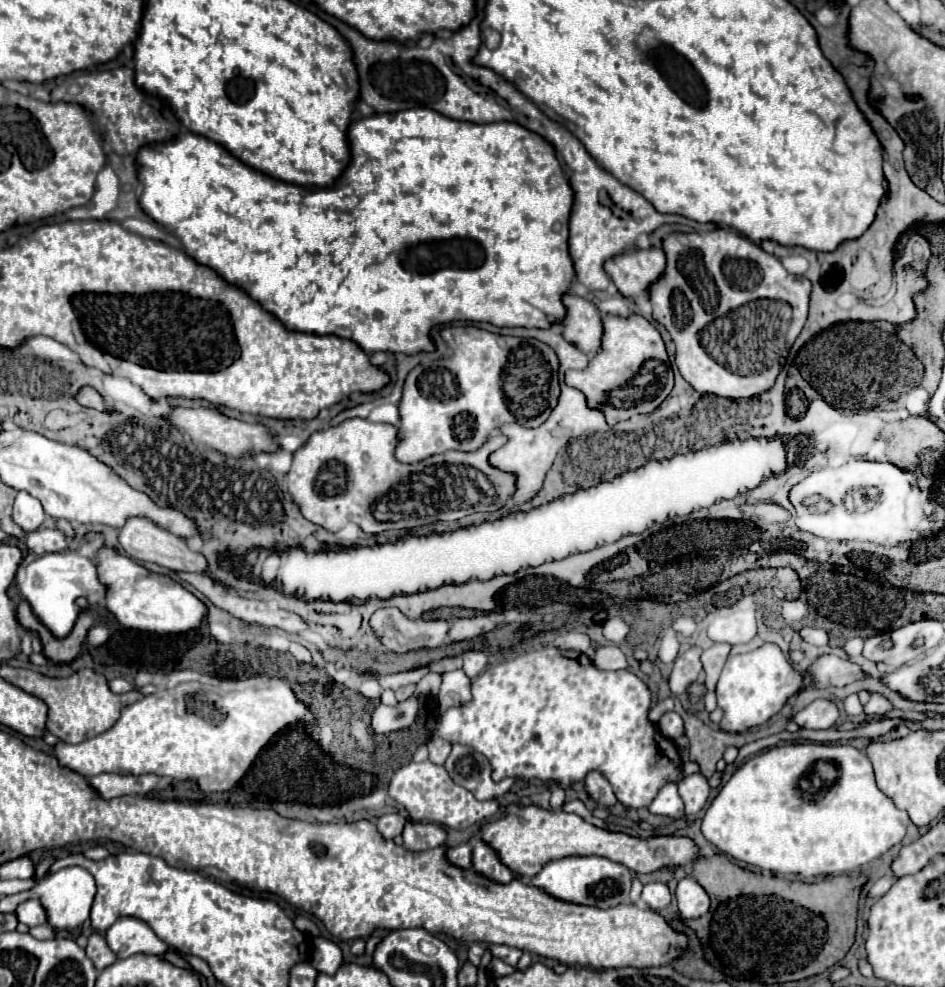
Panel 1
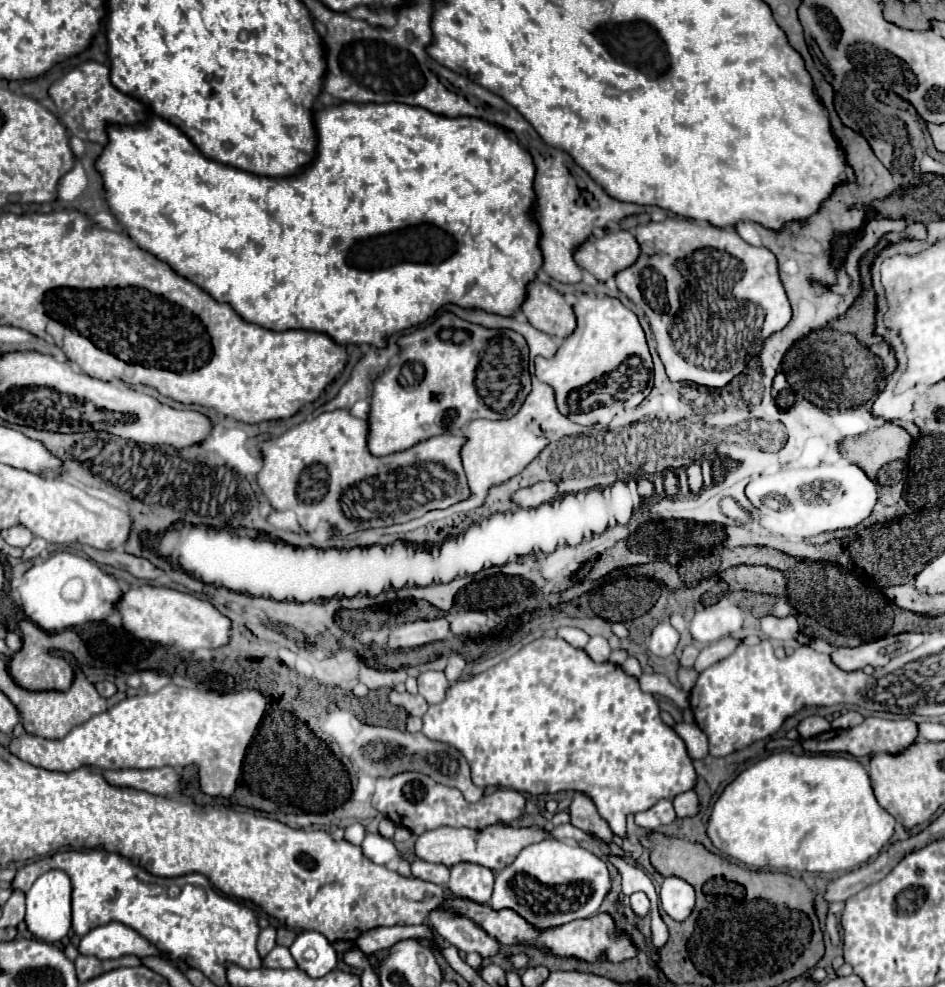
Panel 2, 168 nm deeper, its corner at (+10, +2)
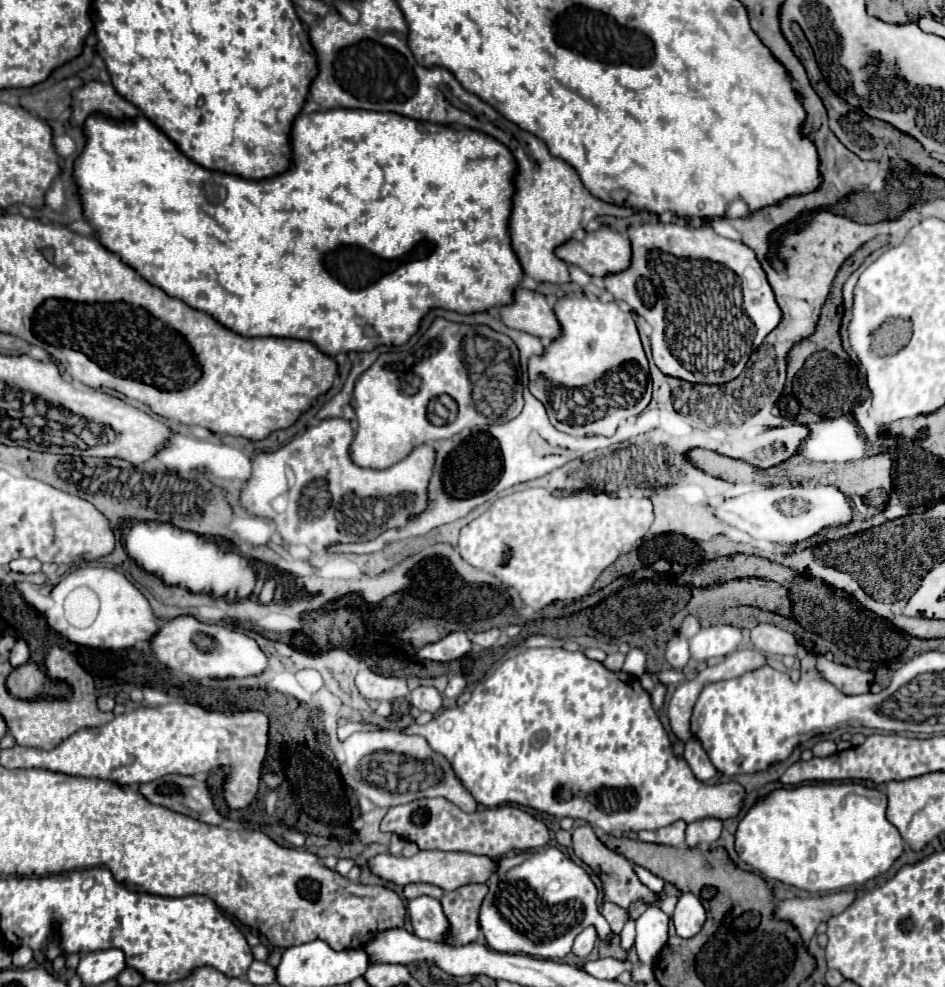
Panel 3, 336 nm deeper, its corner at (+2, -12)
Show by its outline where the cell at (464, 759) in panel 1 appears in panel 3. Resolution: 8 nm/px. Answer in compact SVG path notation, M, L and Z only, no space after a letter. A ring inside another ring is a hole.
M396 729L354 733L344 741L340 775L354 795L362 795L378 807L396 807L422 797L444 797L466 813L476 809L474 797L456 779L452 765L432 751L420 735L402 735Z

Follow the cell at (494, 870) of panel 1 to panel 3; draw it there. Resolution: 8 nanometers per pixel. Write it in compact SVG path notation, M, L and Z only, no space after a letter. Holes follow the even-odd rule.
M464 885L442 895L440 899L442 911L450 923L442 943L456 947L478 939L480 935L478 909L486 893L488 893L486 885Z

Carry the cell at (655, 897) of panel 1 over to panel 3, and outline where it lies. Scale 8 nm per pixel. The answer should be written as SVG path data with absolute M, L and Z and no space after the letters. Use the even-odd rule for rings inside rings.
M648 907L636 921L636 953L642 963L654 963L656 955L668 941L670 917L658 909Z

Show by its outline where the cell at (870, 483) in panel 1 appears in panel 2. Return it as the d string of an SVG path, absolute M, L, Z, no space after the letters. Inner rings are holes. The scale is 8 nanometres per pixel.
M846 459L814 469L790 469L774 475L760 475L748 483L746 495L760 509L760 521L766 527L800 539L838 529L854 529L874 513L880 497L878 483L870 479L864 469Z

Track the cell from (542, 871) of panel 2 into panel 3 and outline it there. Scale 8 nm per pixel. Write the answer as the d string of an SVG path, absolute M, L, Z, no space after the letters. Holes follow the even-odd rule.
M542 847L530 853L526 861L506 873L488 879L488 895L482 901L478 923L490 949L498 953L526 953L538 959L562 959L570 953L574 937L588 925L594 925L600 941L612 929L598 913L598 889L588 873L562 855L556 847Z

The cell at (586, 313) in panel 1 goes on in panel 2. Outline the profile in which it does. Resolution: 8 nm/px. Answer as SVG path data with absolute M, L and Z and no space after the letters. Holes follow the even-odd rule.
M532 281L528 285L528 297L522 305L522 313L536 329L556 339L566 339L576 329L574 307L566 303L562 293L540 281ZM544 301L550 303L544 307Z

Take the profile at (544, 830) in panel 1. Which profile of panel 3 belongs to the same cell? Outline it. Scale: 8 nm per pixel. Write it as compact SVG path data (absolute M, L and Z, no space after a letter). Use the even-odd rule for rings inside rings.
M418 851L414 857L402 857L402 855L376 855L368 859L368 867L372 875L378 875L384 881L390 881L394 885L408 885L408 883L430 883L444 891L454 891L462 885L470 883L486 883L492 873L496 871L496 865L490 857L484 855L470 855L470 853L444 853L444 851Z

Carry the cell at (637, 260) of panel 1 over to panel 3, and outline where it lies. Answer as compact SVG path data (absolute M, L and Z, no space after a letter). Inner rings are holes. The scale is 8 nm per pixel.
M600 227L598 231L586 231L582 241L568 239L554 249L558 259L578 265L590 275L604 277L608 273L624 271L630 265L630 241L626 235Z

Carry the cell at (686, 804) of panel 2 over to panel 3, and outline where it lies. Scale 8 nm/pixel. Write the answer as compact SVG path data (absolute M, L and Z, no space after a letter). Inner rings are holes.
M718 819L694 821L686 829L686 843L688 843L688 847L710 845L720 837L720 833L722 833L722 821L718 821Z

